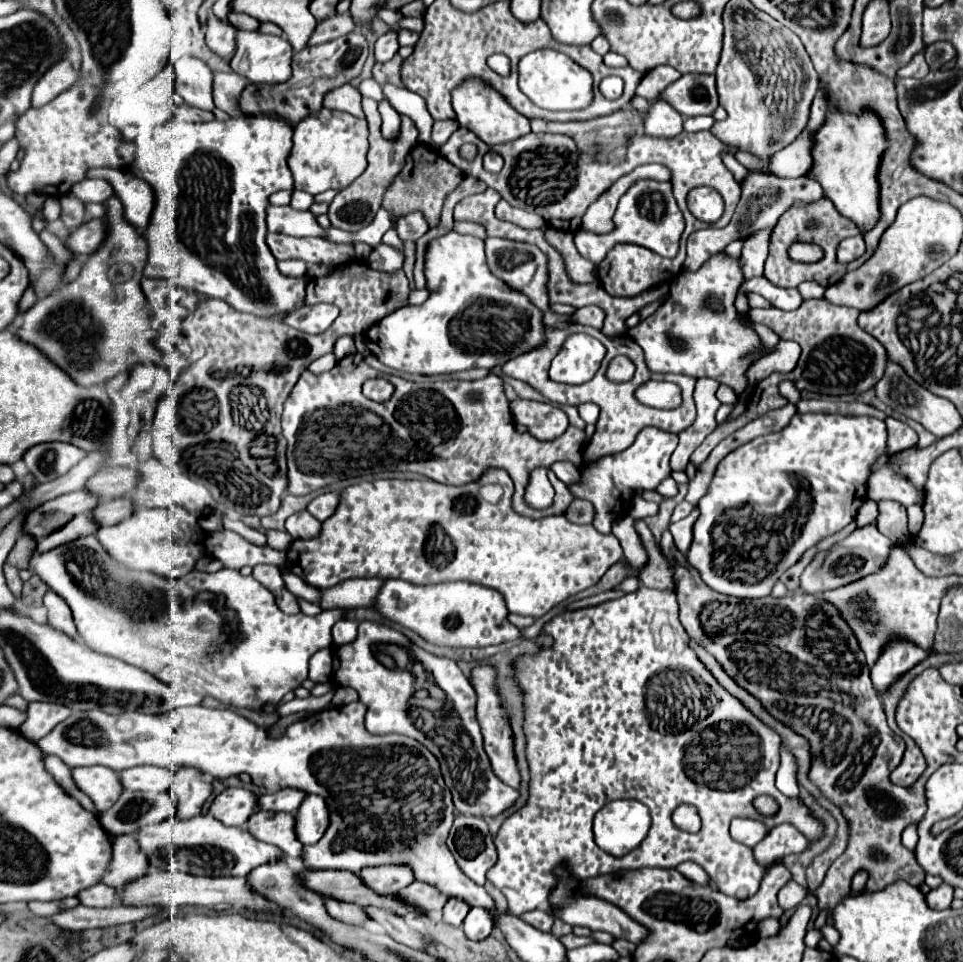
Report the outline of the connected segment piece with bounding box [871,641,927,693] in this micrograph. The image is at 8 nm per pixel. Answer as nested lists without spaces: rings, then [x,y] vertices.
[[[905,641],[889,643],[881,659],[871,669],[871,679],[873,679],[875,689],[881,693],[887,691],[893,683],[901,679],[903,673],[913,669],[925,657],[927,657],[925,651],[921,651],[921,647],[913,647],[913,643],[905,643]]]

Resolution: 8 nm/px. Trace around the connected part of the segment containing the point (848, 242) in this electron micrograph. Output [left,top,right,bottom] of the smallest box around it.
[837,235,865,263]

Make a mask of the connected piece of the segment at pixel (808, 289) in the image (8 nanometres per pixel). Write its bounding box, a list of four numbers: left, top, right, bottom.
[797,283,825,299]

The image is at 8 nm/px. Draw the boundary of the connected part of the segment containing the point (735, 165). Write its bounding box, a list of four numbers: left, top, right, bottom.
[721,151,747,184]

